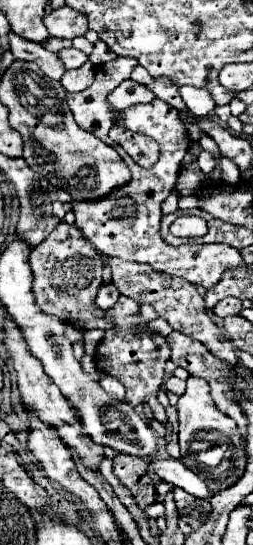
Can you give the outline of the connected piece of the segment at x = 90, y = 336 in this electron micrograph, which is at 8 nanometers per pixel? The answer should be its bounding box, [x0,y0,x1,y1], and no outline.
[84,329,104,355]

